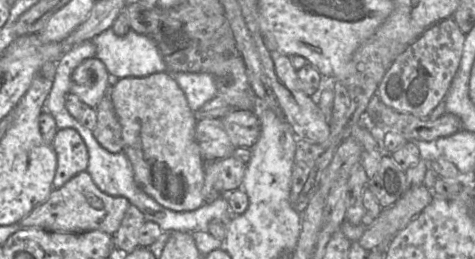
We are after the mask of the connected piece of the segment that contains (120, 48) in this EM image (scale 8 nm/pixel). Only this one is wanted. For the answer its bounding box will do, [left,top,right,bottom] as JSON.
[91,28,167,79]

